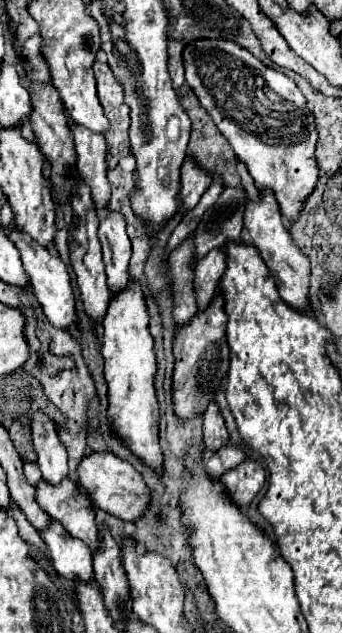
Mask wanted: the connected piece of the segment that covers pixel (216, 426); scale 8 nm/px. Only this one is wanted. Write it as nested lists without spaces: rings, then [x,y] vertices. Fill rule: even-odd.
[[[215,402],[209,404],[203,416],[203,446],[207,452],[217,452],[229,440],[223,416],[219,414],[219,406]]]

